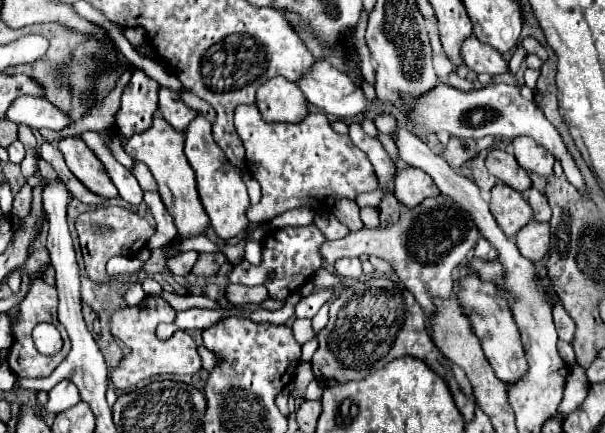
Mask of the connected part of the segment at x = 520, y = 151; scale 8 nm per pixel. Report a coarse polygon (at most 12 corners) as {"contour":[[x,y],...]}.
{"contour":[[513,139],[515,159],[541,177],[553,173],[553,155],[533,139]]}

